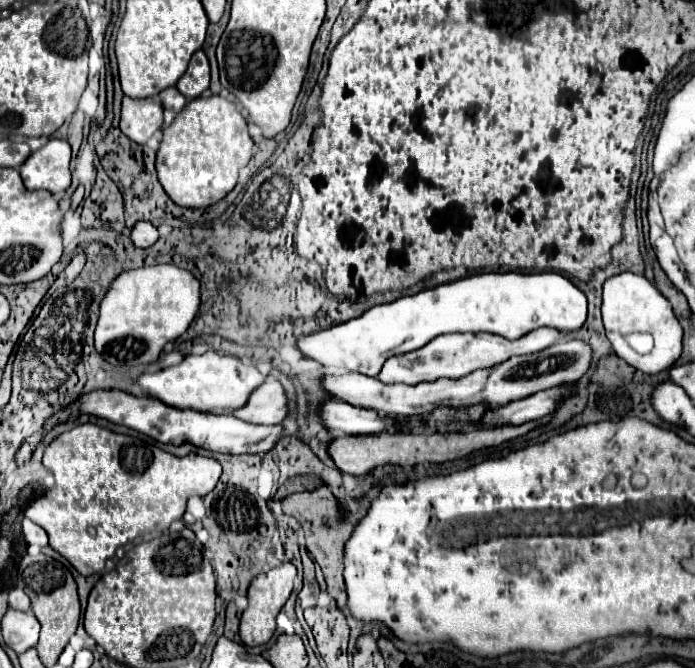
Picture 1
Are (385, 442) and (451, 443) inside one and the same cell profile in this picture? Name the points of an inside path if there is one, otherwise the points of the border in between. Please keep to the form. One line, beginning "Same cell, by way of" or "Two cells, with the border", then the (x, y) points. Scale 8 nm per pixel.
Same cell, by way of (418, 443)

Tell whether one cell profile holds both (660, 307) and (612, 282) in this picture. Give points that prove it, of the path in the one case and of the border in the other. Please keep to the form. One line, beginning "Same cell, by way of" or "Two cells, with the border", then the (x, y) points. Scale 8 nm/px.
Same cell, by way of (647, 311)

